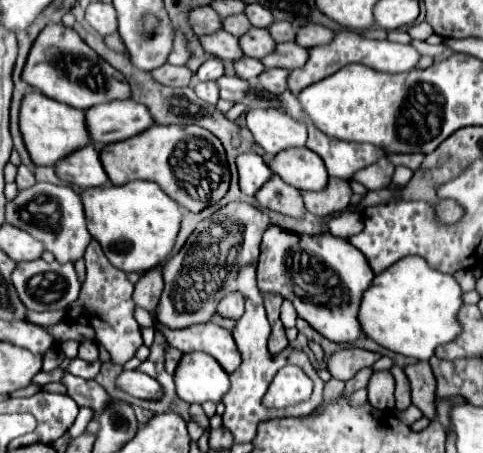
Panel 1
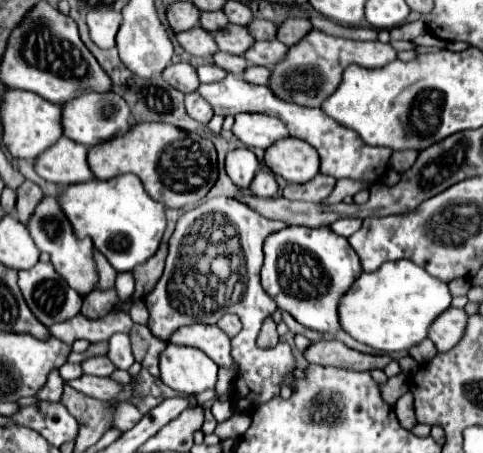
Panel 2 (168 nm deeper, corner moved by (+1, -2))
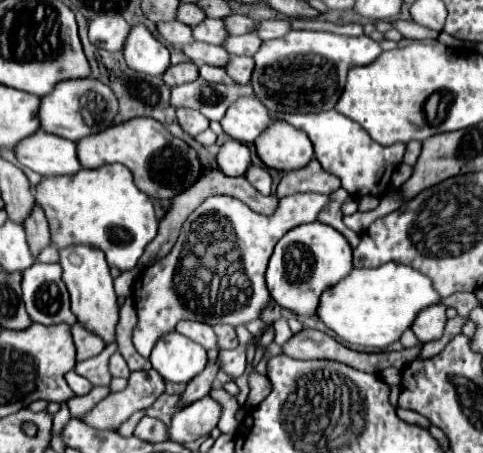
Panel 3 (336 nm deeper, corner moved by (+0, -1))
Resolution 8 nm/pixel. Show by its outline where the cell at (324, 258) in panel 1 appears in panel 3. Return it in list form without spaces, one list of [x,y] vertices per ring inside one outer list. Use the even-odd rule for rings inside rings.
[[[312,222],[292,228],[278,240],[274,254],[268,262],[266,284],[270,296],[280,306],[296,314],[314,316],[320,302],[320,294],[328,286],[340,282],[350,270],[352,270],[352,248],[348,240],[332,226],[326,226],[322,222]]]

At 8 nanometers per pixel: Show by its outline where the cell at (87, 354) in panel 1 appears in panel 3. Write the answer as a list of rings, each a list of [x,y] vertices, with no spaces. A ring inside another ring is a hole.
[[[34,262],[22,272],[22,298],[32,322],[40,324],[74,324],[70,296],[62,282],[60,264]]]

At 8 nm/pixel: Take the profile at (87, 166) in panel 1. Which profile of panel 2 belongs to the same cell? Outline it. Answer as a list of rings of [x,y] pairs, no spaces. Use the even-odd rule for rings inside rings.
[[[61,137],[53,147],[35,159],[35,171],[57,185],[73,185],[93,181],[95,175],[87,163],[87,147]]]

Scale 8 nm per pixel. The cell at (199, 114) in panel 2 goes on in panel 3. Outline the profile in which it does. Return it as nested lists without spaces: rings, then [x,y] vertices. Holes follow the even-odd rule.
[[[178,108],[176,110],[176,118],[180,128],[190,134],[190,136],[198,136],[200,132],[204,132],[208,128],[208,118],[204,118],[202,114],[198,114],[196,110],[188,110],[188,108]]]

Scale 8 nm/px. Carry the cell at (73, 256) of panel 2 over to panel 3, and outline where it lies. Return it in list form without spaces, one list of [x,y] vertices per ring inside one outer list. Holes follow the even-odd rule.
[[[70,246],[60,250],[60,266],[64,270],[64,284],[70,292],[72,310],[78,318],[78,324],[82,324],[86,330],[92,330],[92,334],[100,336],[104,340],[104,346],[116,342],[116,322],[118,322],[118,298],[112,288],[112,276],[108,270],[108,264],[104,260],[104,254],[100,250],[92,250],[90,246]]]

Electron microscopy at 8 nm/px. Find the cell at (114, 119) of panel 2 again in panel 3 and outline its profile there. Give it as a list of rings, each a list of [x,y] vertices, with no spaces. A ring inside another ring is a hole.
[[[88,76],[88,78],[58,82],[54,86],[52,94],[46,94],[40,98],[38,118],[40,118],[40,128],[44,132],[50,132],[60,138],[76,142],[84,136],[90,136],[98,130],[108,128],[112,124],[116,112],[118,112],[118,100],[112,94],[112,90],[106,84],[102,84],[100,80]]]

